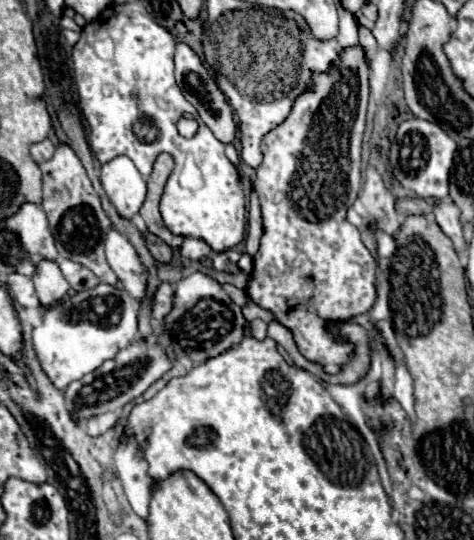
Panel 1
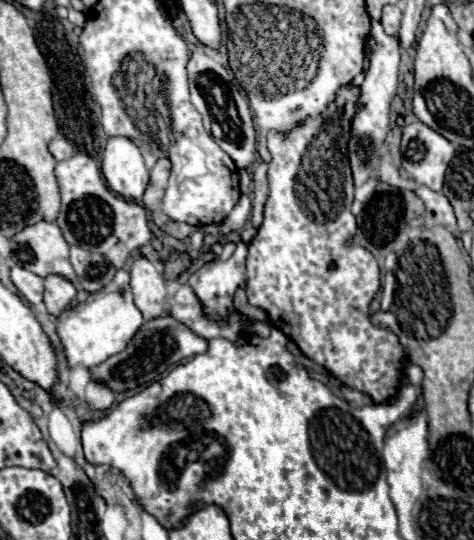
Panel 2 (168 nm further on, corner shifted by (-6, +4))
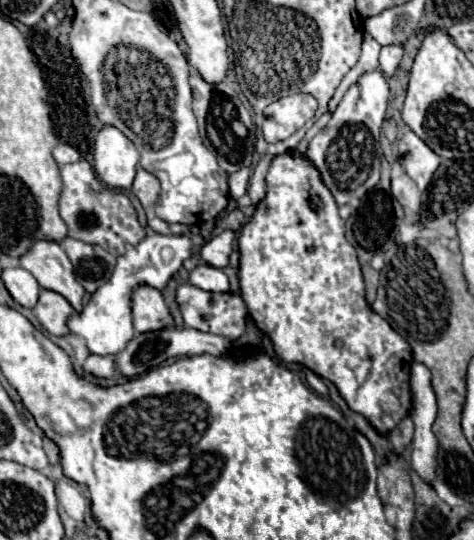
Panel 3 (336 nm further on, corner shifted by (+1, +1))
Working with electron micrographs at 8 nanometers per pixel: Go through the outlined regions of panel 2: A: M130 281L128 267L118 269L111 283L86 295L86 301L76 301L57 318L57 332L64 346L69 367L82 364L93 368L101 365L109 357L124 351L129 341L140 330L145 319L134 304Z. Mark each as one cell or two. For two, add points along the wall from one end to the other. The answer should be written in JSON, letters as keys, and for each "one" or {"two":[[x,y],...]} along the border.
{"A":"one"}

